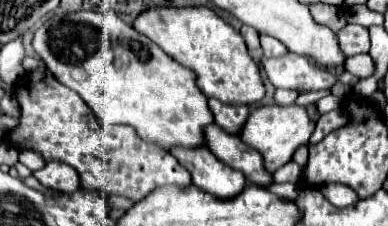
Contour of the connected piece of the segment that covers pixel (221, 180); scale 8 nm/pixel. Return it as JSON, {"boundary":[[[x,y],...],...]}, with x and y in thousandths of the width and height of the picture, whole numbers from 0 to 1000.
{"boundary":[[[448,650],[438,677],[464,712],[464,730],[474,730],[490,757],[495,810],[505,827],[536,845],[562,881],[577,889],[603,881],[634,827],[629,774],[588,739],[582,721],[562,712],[557,686],[536,668],[536,650],[510,650],[510,659]]]}

